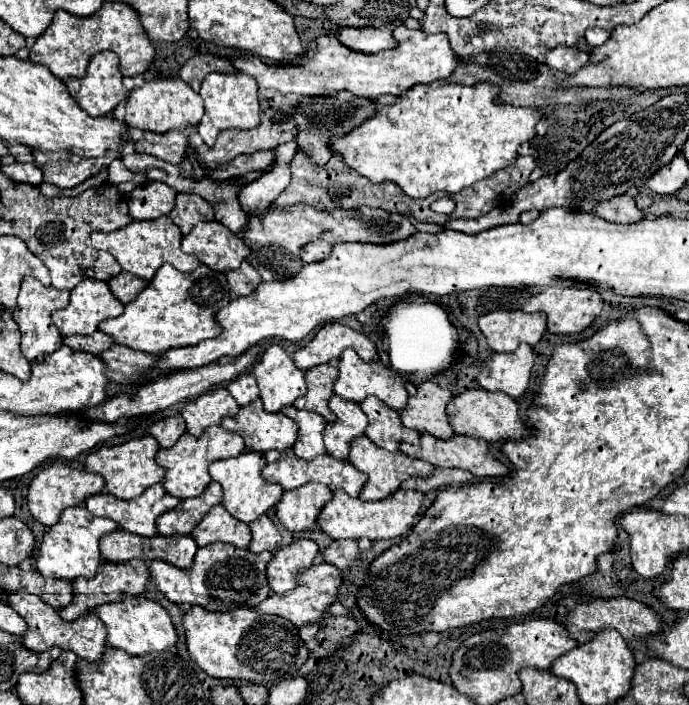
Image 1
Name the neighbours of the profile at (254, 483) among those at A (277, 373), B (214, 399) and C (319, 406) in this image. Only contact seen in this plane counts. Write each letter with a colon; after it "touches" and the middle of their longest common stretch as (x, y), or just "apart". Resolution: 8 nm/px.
A: apart
B: apart
C: apart

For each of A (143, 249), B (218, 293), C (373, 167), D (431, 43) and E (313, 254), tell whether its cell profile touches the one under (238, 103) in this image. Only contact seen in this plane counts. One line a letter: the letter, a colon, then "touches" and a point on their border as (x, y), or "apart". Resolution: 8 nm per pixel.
A: apart
B: apart
C: apart
D: touches (254, 80)
E: apart

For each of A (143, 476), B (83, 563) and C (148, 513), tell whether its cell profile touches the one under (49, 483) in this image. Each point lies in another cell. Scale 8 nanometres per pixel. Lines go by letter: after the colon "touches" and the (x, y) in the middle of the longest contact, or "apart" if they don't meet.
A: touches (99, 475)
B: touches (62, 513)
C: touches (92, 495)

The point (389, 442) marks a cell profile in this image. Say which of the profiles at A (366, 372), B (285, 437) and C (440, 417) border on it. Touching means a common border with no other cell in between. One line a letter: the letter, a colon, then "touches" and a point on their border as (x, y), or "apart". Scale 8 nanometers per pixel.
A: touches (382, 402)
B: apart
C: touches (402, 422)

